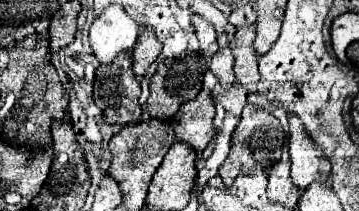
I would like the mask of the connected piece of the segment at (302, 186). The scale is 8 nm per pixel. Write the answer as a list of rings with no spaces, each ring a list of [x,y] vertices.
[[[290,118],[290,162],[292,182],[298,190],[306,190],[312,182],[326,182],[330,178],[330,162],[318,150],[314,150],[302,122]]]

